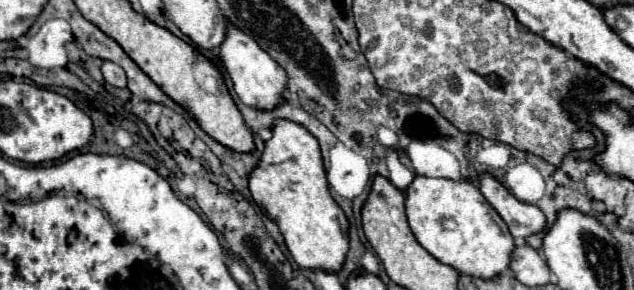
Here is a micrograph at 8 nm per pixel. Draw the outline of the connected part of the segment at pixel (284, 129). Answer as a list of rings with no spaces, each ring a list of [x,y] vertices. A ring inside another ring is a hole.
[[[277,120],[273,138],[265,142],[259,166],[249,176],[253,200],[279,226],[293,260],[307,270],[339,272],[349,252],[349,220],[333,200],[325,176],[319,142],[303,126]]]

